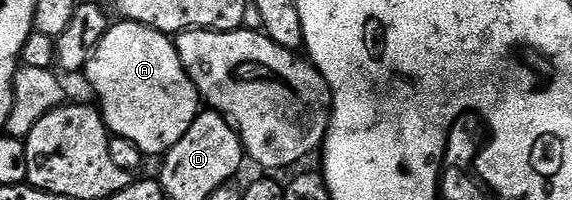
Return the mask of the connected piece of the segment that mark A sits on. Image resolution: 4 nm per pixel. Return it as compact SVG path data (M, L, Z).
M115 22L110 25L101 38L97 50L89 58L85 69L85 77L95 91L98 107L103 114L103 121L114 135L129 138L133 146L143 151L144 157L162 157L181 138L185 138L185 130L193 126L193 122L201 111L201 97L189 74L183 69L181 58L175 49L174 39L166 32L159 32L144 24Z

